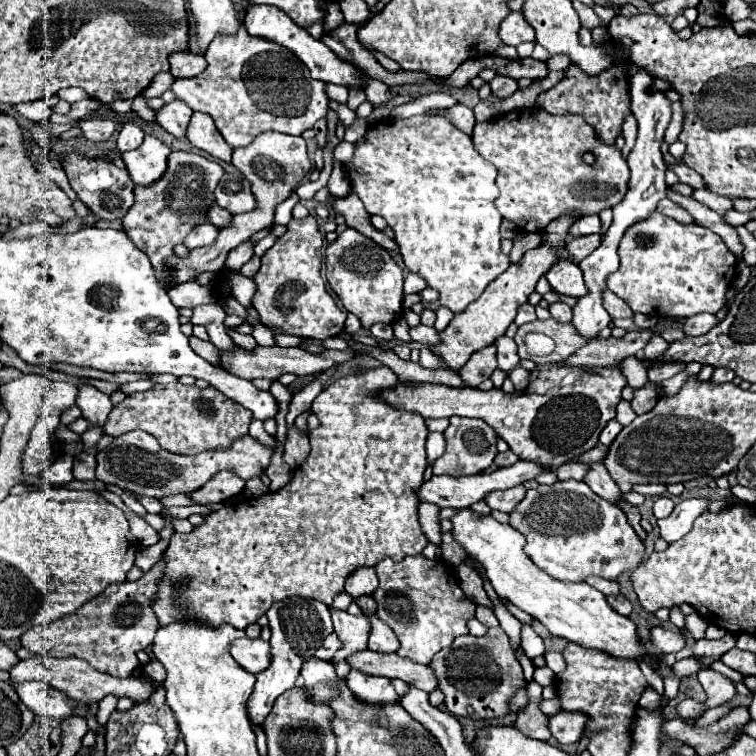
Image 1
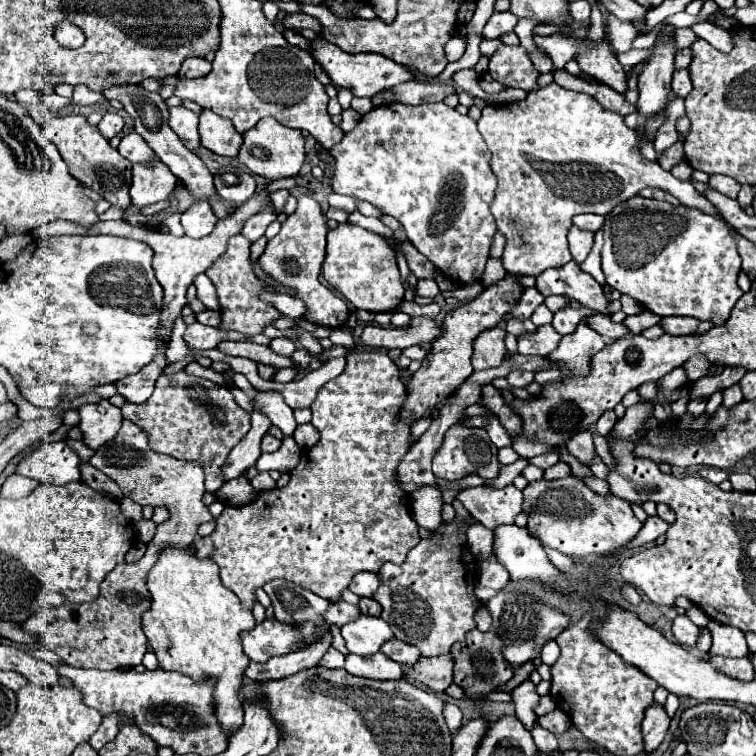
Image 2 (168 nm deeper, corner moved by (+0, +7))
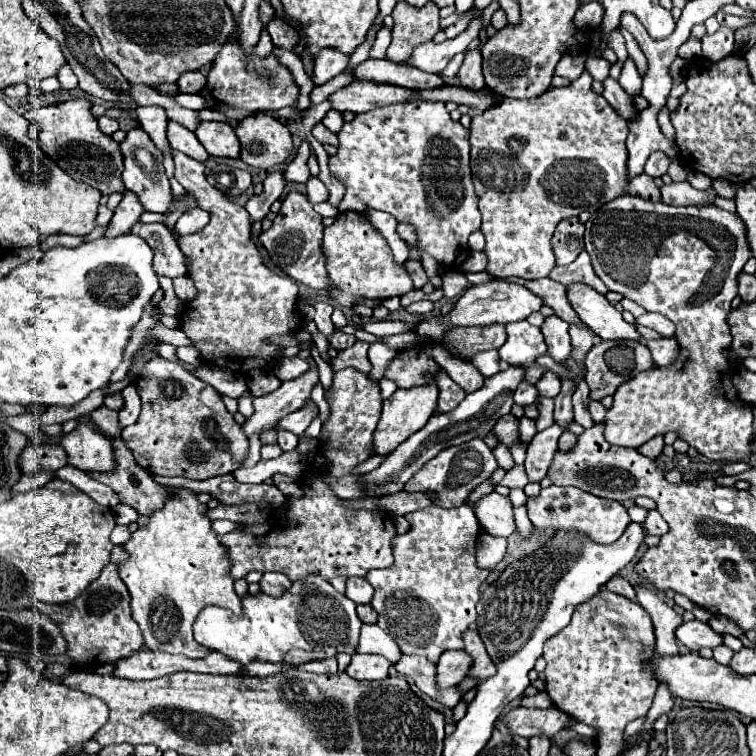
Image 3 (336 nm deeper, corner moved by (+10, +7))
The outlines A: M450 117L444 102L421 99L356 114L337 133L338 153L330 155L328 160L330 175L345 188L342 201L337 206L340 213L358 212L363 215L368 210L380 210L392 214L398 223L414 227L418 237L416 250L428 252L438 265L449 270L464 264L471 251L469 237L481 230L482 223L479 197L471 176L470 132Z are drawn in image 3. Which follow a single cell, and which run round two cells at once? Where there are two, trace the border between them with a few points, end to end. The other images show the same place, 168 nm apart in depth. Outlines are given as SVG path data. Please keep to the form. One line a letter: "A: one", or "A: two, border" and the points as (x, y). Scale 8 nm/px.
A: one

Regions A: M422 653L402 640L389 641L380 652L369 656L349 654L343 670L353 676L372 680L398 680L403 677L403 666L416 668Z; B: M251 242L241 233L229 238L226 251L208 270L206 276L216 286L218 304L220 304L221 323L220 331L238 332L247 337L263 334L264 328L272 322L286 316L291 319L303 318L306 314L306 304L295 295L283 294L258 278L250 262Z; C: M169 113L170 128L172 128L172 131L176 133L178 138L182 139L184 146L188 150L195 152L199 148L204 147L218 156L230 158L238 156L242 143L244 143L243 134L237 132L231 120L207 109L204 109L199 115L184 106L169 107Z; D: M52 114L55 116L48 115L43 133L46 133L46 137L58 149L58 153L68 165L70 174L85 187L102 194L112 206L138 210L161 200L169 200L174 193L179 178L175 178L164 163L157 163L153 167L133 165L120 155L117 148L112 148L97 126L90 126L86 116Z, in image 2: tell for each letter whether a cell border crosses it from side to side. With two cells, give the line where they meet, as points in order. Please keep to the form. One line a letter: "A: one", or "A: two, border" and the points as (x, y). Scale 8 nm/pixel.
A: two, border (380, 651), (392, 659), (403, 665)
B: two, border (274, 291), (265, 291), (260, 296), (264, 300), (269, 301), (284, 315)
C: two, border (199, 115), (197, 129), (201, 146)
D: two, border (133, 165), (128, 191), (130, 209)

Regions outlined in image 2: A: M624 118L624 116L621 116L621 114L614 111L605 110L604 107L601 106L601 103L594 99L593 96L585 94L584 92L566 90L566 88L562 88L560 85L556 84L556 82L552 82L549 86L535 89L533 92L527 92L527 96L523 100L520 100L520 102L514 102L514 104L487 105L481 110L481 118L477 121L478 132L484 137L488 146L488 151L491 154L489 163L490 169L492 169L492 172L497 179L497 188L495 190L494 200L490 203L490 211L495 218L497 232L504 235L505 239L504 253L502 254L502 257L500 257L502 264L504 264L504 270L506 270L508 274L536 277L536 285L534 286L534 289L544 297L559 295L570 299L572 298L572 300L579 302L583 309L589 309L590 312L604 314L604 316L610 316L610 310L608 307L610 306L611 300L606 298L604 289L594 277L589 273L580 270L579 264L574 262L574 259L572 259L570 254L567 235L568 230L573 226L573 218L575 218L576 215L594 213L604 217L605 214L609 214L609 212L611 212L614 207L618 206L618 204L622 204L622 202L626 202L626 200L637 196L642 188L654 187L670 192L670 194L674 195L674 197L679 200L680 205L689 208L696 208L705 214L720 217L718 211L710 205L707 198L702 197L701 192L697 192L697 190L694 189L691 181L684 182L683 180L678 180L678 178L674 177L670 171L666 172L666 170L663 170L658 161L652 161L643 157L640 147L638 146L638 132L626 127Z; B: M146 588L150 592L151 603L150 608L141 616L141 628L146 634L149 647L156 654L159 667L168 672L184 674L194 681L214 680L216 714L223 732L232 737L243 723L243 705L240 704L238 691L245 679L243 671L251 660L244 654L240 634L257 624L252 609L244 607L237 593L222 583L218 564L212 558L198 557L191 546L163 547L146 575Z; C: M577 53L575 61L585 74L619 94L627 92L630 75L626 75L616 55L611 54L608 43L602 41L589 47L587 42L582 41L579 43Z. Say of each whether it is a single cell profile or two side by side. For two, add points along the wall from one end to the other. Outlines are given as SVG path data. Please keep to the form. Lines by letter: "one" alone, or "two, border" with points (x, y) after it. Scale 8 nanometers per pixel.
A: two, border (573, 259), (564, 265), (548, 268), (534, 276)
B: one
C: one

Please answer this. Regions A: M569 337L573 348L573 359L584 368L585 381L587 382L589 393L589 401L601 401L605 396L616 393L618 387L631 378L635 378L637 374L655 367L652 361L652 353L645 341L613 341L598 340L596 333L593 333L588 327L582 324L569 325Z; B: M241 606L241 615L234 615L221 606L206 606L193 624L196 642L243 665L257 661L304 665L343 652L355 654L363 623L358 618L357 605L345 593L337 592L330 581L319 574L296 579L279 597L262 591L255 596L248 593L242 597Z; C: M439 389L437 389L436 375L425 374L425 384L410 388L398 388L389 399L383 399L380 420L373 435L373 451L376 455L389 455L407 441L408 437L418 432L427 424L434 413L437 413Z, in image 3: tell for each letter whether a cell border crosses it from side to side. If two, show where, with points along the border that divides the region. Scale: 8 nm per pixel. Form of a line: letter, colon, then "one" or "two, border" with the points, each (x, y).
A: two, border (598, 340), (585, 354), (583, 358), (584, 367)
B: one
C: one

